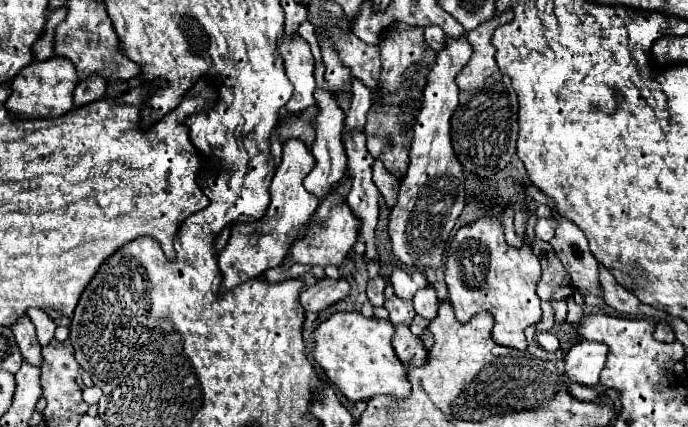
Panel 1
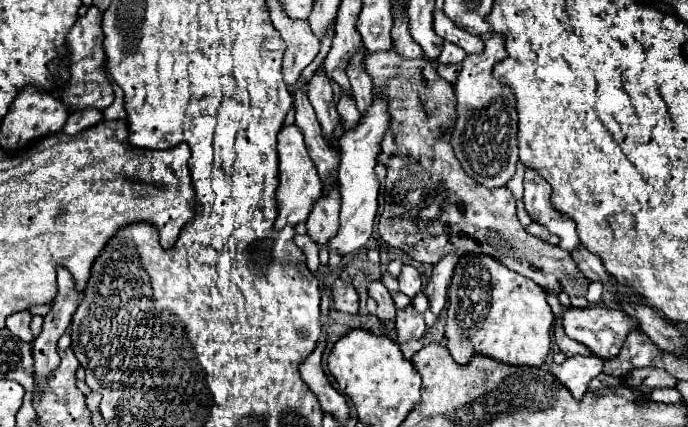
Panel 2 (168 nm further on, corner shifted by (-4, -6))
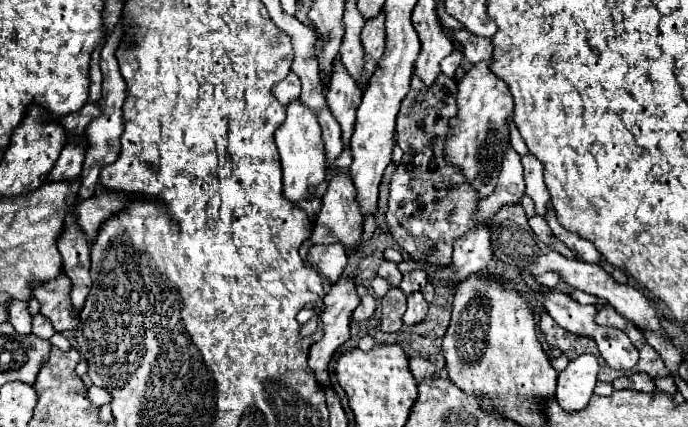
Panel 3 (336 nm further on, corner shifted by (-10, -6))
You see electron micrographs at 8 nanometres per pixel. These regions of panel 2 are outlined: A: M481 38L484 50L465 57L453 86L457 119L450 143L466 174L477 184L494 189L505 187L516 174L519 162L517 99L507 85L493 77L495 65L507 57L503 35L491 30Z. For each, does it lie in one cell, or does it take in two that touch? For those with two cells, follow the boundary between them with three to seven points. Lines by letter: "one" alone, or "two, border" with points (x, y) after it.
A: one

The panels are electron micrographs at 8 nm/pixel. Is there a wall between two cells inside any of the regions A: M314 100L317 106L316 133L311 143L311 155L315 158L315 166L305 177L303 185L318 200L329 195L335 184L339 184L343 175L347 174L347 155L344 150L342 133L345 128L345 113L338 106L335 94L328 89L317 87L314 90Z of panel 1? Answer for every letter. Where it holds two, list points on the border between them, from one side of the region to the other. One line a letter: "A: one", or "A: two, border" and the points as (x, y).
A: one

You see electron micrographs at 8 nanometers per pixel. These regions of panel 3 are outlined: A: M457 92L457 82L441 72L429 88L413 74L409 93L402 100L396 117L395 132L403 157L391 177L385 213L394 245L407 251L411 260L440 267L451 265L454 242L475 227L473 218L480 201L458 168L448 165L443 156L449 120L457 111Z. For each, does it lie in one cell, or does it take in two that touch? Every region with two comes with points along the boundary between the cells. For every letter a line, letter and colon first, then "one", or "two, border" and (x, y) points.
A: one

